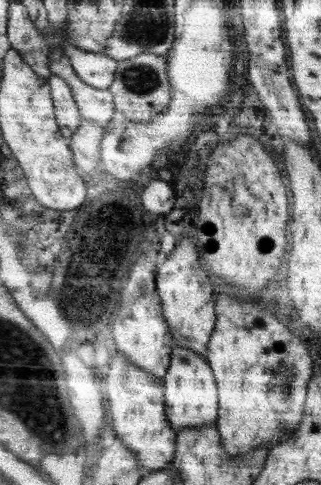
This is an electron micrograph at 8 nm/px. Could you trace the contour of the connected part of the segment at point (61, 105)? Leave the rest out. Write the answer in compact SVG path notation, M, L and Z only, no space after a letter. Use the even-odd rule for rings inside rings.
M50 75L47 79L51 88L51 97L54 105L55 119L64 139L72 138L72 134L80 126L81 117L75 103L71 88L59 76Z

